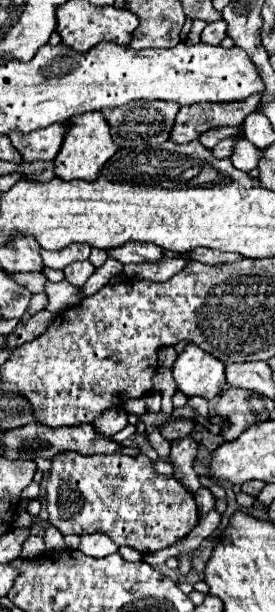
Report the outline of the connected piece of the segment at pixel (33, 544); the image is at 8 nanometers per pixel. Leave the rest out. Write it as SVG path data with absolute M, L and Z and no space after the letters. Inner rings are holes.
M28 536L26 538L26 542L24 542L24 546L22 546L22 558L38 558L38 556L42 556L46 552L46 548L44 548L44 540L42 540L42 536Z

